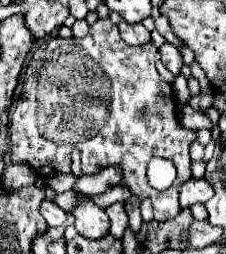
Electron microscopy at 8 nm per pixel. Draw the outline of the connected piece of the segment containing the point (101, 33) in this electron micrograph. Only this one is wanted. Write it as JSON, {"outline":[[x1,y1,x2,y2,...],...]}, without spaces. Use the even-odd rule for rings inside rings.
{"outline":[[99,19,95,25,91,25,83,39,71,37,69,47,73,47,73,51,81,51,81,55,85,55,85,59,89,59,97,71,105,71,105,79,109,79,109,119,105,119,105,127,101,127,93,139,85,139,85,143,81,143,83,173,93,175,101,167,119,165,123,169,121,183,141,199,151,197,155,219,173,219,181,211,177,185,191,177,189,143,195,141,195,131,179,125,173,87,171,83,165,83,155,69,157,47,153,43,139,47,127,45,109,19],[155,155,171,159,177,167,177,185,169,187,167,191,155,191,147,183,145,169,149,159]]}

